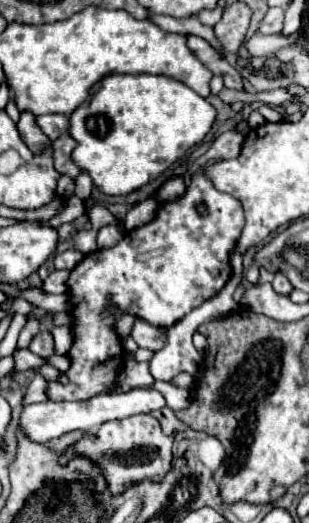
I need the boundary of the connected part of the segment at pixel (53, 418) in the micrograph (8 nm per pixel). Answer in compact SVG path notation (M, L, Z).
M135 389L129 393L121 393L121 395L95 395L93 399L85 399L85 401L65 401L65 403L53 403L53 401L43 401L43 403L33 403L33 405L25 405L23 413L21 413L21 427L25 431L25 435L31 441L37 443L45 443L51 439L57 439L69 431L89 431L99 427L105 421L111 419L123 419L123 417L131 417L137 413L149 413L153 409L159 409L165 405L165 399L161 397L159 391L155 389Z

